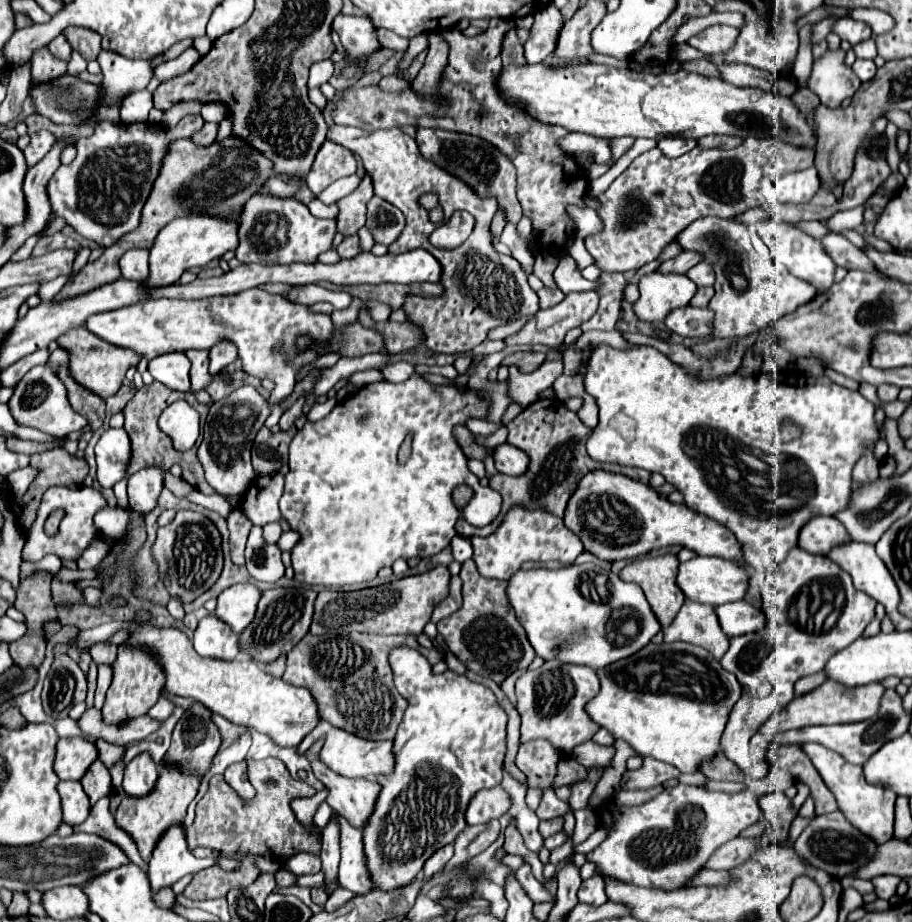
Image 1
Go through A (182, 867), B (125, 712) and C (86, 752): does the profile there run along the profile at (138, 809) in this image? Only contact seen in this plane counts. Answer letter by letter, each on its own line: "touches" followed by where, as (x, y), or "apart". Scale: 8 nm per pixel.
A: touches (160, 838)
B: apart
C: apart

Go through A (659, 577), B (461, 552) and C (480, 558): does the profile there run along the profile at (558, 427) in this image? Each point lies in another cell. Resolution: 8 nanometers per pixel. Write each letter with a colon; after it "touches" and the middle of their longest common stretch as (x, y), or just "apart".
A: apart
B: touches (463, 536)
C: touches (509, 512)

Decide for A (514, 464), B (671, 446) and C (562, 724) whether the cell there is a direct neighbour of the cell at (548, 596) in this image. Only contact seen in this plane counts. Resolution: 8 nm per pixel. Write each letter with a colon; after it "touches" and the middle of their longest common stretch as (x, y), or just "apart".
A: apart
B: apart
C: touches (571, 663)

